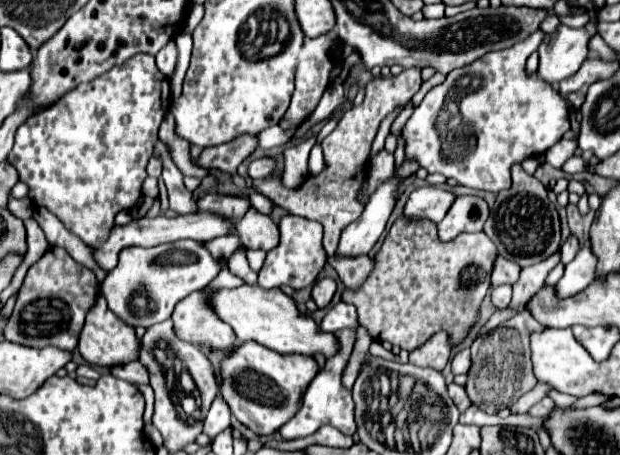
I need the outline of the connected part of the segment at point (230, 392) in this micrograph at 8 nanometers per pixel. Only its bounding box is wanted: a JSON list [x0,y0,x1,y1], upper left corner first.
[221,341,319,435]

